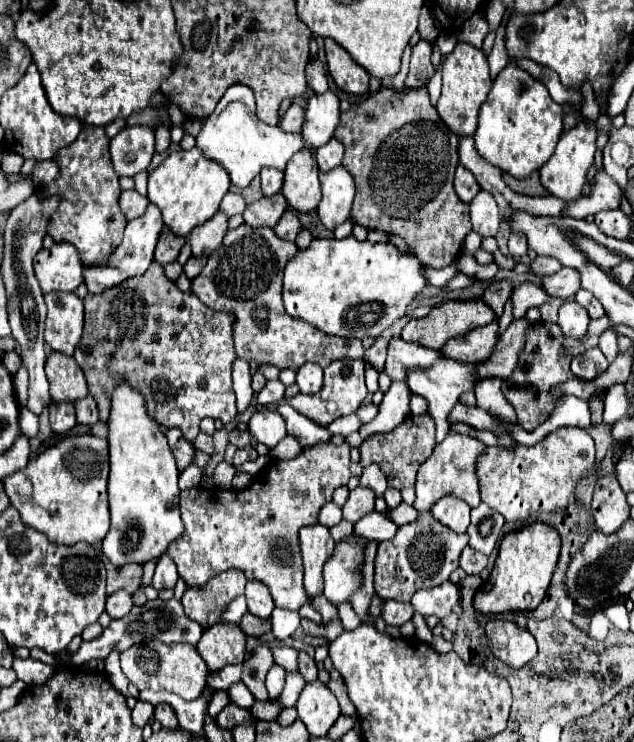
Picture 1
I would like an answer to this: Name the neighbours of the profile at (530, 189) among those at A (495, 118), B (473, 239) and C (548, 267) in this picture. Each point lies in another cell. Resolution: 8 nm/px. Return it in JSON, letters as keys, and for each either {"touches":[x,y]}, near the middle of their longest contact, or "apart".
{"A":{"touches":[519,177]},"B":"apart","C":"apart"}

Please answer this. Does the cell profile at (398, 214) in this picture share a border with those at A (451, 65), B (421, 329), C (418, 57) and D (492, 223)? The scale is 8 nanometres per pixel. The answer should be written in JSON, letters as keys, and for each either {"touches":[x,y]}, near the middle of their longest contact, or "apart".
{"A":{"touches":[445,123]},"B":"apart","C":{"touches":[415,88]},"D":{"touches":[469,216]}}

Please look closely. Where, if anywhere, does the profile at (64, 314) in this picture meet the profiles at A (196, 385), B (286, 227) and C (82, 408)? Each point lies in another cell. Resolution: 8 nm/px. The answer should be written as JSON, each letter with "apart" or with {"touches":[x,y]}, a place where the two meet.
{"A":{"touches":[83,326]},"B":"apart","C":"apart"}

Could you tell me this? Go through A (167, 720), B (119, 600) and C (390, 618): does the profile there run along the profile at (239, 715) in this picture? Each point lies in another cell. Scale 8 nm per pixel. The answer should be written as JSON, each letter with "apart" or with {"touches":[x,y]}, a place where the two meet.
{"A":"apart","B":"apart","C":"apart"}

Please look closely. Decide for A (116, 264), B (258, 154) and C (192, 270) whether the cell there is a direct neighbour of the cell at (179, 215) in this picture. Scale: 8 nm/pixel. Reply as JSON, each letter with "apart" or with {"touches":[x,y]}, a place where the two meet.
{"A":{"touches":[160,212]},"B":{"touches":[215,162]},"C":"apart"}

